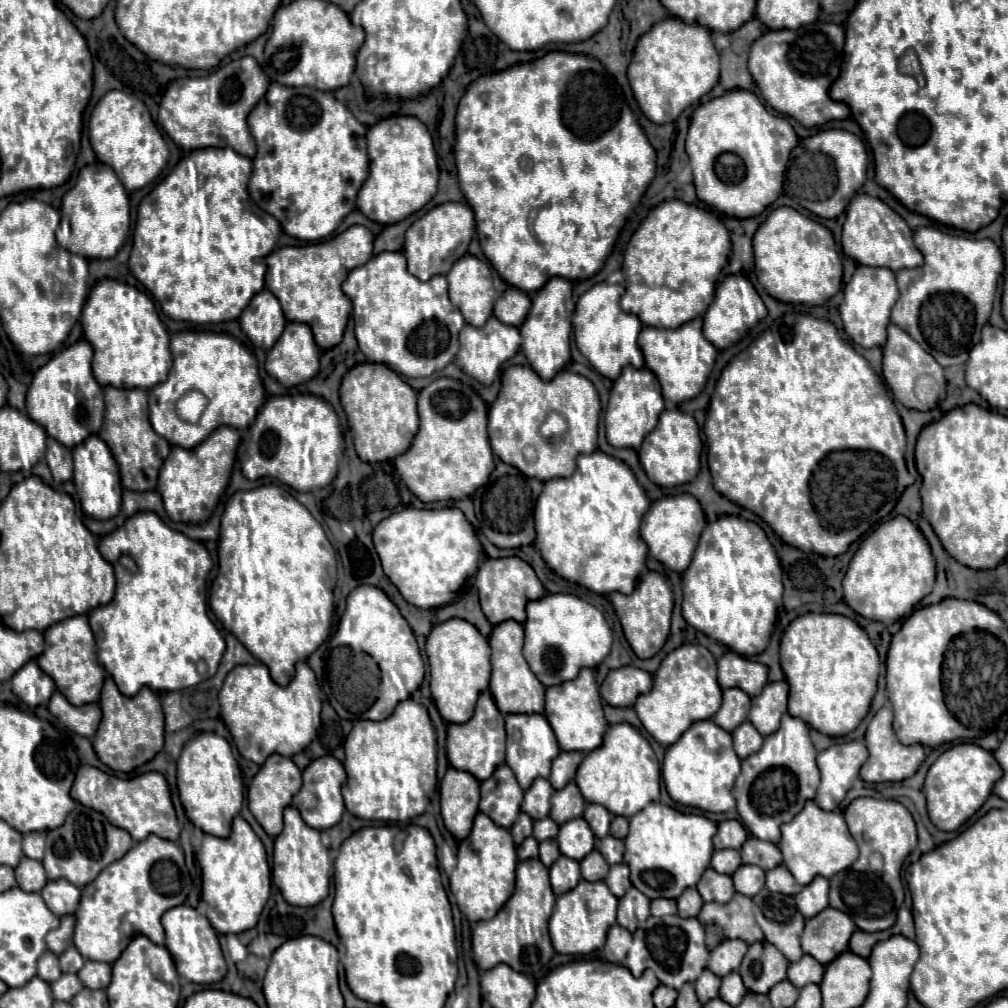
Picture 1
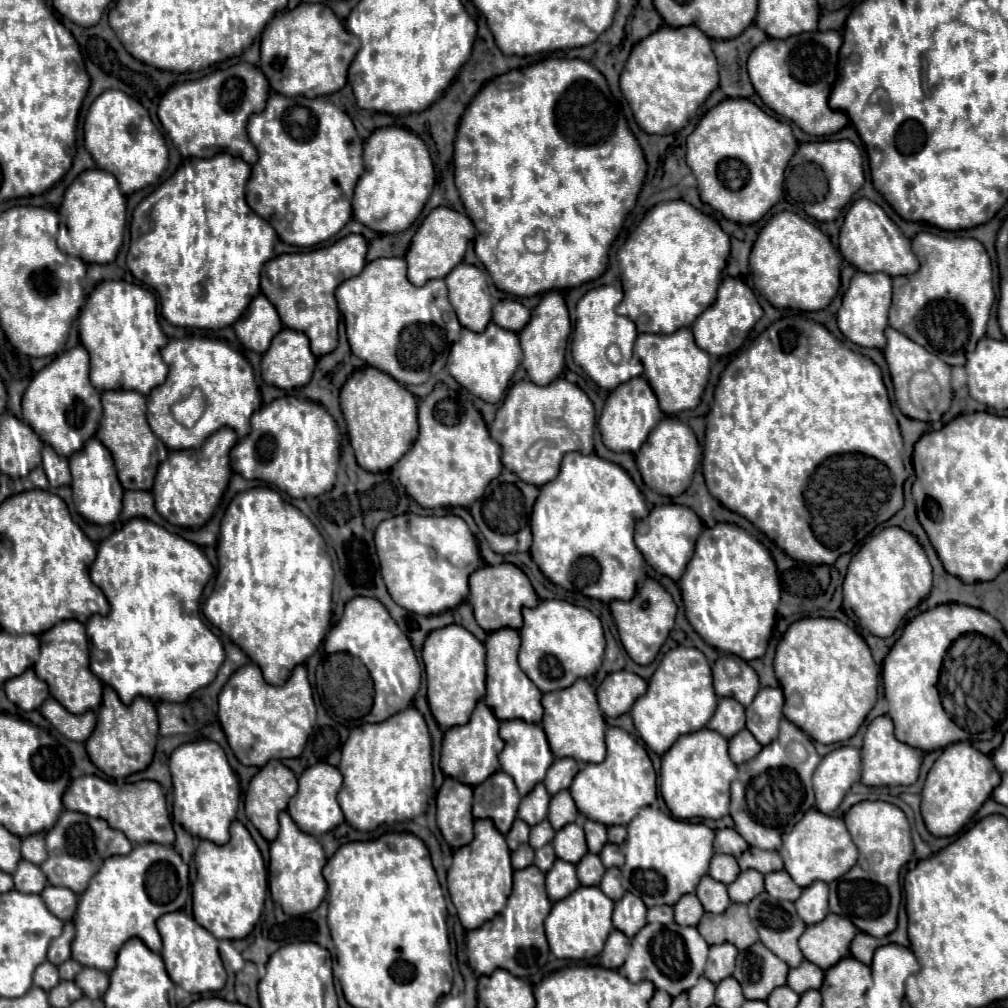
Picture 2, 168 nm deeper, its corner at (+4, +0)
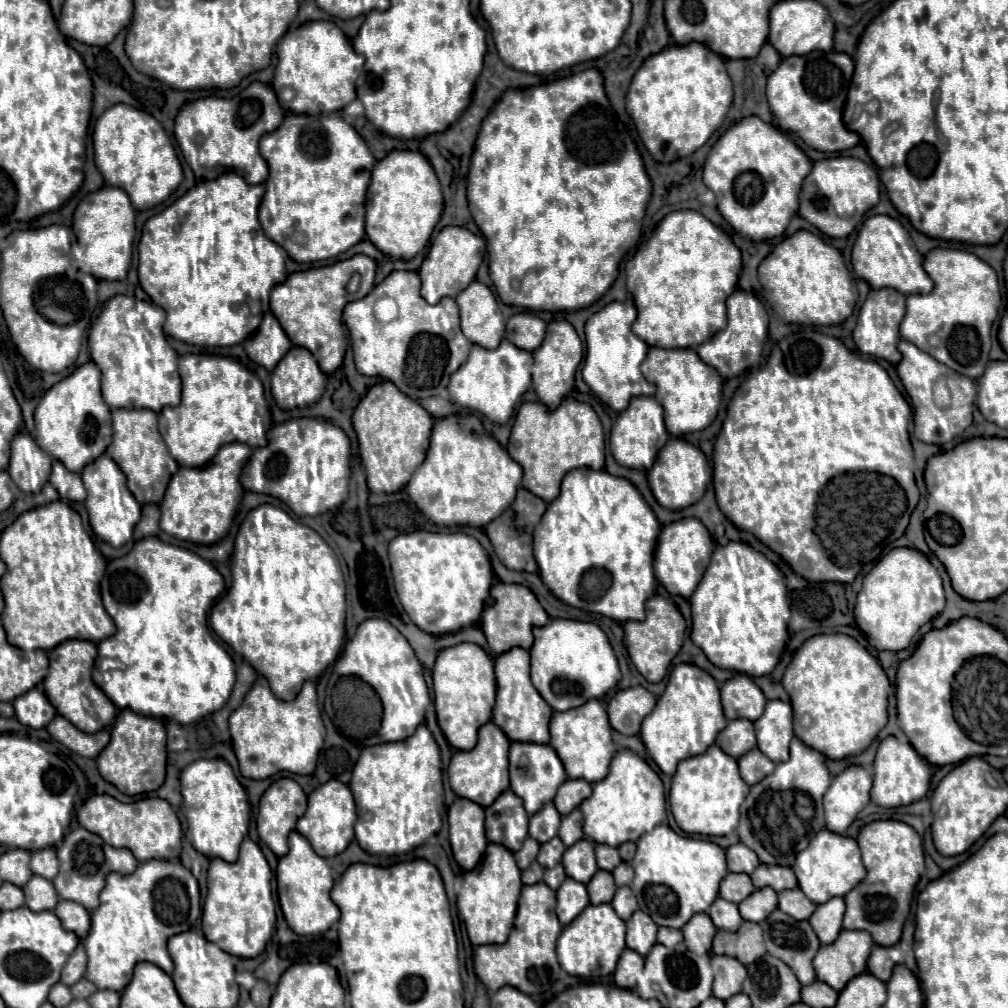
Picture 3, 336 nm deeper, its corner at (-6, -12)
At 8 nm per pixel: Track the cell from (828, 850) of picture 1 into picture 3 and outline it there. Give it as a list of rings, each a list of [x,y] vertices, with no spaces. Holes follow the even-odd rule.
[[[826,828],[820,830],[818,836],[814,836],[814,840],[808,844],[808,848],[796,856],[792,868],[798,878],[798,886],[802,888],[802,892],[806,892],[810,900],[814,900],[814,904],[824,904],[834,896],[844,896],[866,876],[856,840],[848,836],[838,836]]]

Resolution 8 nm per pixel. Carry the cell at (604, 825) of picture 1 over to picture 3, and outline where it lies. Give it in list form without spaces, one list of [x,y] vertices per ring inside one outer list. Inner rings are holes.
[[[596,844],[596,860],[598,860],[598,868],[612,872],[622,860],[618,856],[618,850],[606,844]]]

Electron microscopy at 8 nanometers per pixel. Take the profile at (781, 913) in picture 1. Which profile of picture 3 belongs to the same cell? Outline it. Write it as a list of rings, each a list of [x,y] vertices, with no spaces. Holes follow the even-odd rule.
[[[774,910],[764,922],[762,922],[762,930],[764,930],[764,944],[766,944],[766,950],[768,954],[772,956],[778,956],[782,962],[786,962],[792,972],[798,976],[800,984],[806,986],[806,984],[812,984],[816,980],[816,974],[814,974],[814,968],[812,968],[812,958],[816,956],[816,952],[820,950],[820,940],[816,936],[816,932],[810,928],[810,924],[806,920],[798,922],[794,920],[792,916],[784,914],[782,910]]]

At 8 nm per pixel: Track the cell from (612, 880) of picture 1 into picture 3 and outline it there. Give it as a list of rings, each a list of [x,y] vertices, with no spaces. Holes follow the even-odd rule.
[[[622,886],[616,890],[616,896],[612,900],[612,908],[616,910],[616,914],[622,918],[622,920],[628,920],[632,916],[632,912],[638,910],[638,902],[636,902],[636,896],[634,892],[628,888],[628,886]]]

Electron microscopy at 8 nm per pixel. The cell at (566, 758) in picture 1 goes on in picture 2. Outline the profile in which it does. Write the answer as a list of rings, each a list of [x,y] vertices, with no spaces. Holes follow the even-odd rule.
[[[556,758],[552,762],[552,768],[548,768],[548,776],[544,778],[544,786],[550,794],[556,794],[564,788],[570,788],[572,778],[578,772],[578,762],[574,758]]]

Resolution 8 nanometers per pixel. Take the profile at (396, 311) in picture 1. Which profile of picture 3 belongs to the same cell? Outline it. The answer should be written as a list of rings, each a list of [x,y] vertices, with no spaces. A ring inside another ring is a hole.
[[[416,272],[388,274],[366,298],[350,302],[344,308],[344,322],[350,330],[356,370],[364,376],[380,376],[394,382],[400,392],[414,400],[442,394],[450,374],[466,362],[472,346],[460,330],[456,302],[442,298],[436,306],[430,306],[420,296],[420,278]],[[382,296],[394,298],[400,306],[400,316],[394,322],[380,324],[374,318],[374,302]]]

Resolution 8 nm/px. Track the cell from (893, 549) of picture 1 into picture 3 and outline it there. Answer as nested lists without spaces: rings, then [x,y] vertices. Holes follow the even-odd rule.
[[[894,548],[866,576],[856,598],[856,624],[876,650],[904,650],[918,628],[944,610],[942,580],[928,558],[912,548]]]

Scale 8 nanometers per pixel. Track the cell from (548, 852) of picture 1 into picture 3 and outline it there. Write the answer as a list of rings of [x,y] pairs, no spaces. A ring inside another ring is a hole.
[[[560,864],[554,866],[554,868],[544,870],[544,882],[546,882],[552,890],[558,890],[558,886],[562,884],[564,878],[566,878],[566,874],[564,874],[564,868],[562,868]]]

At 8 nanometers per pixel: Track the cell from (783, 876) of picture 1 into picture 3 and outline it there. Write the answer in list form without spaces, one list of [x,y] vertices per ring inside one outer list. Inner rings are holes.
[[[794,888],[794,890],[778,892],[778,908],[788,916],[794,916],[796,920],[808,920],[816,904],[810,902],[800,888]]]

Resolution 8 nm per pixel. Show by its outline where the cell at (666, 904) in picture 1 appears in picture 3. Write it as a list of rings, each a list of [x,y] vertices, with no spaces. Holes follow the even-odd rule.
[[[658,928],[658,942],[666,944],[666,946],[674,946],[674,944],[682,942],[682,932],[674,930],[674,928]]]

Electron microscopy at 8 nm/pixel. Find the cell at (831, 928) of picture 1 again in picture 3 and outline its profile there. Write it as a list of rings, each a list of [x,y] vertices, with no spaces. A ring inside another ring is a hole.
[[[842,930],[834,944],[822,946],[814,958],[814,970],[818,980],[830,984],[834,990],[842,990],[854,976],[866,970],[866,960],[874,940],[868,932]]]

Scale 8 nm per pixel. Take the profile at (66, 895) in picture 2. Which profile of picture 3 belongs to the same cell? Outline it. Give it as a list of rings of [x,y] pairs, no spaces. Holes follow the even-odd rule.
[[[60,900],[54,914],[62,920],[62,926],[78,938],[86,938],[86,932],[90,932],[90,914],[82,904]]]

